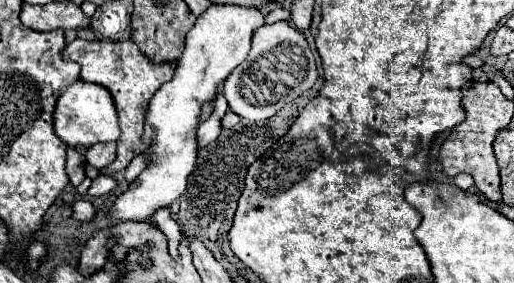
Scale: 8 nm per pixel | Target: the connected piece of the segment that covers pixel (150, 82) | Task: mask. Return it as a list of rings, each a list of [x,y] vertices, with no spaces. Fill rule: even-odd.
[[[74,39],[72,43],[66,45],[62,55],[64,55],[64,59],[76,61],[82,67],[82,71],[80,71],[82,81],[98,83],[98,85],[102,85],[110,91],[110,95],[114,99],[114,105],[116,105],[116,111],[118,111],[118,121],[120,121],[122,135],[116,141],[118,157],[108,169],[104,169],[104,173],[112,175],[116,171],[124,171],[124,167],[130,163],[130,159],[134,159],[136,155],[142,153],[142,143],[138,143],[138,135],[142,133],[146,103],[152,99],[154,91],[158,91],[158,87],[162,83],[172,79],[174,67],[170,63],[162,63],[162,65],[152,63],[146,55],[140,53],[136,43],[132,43],[132,41],[116,43],[116,41],[110,41],[110,39],[102,39],[102,41]]]

